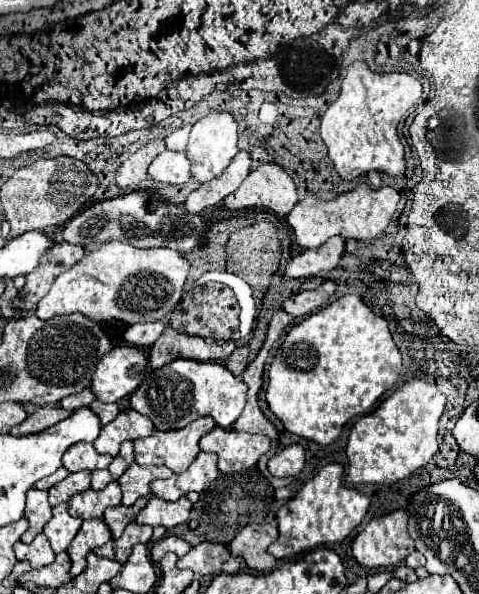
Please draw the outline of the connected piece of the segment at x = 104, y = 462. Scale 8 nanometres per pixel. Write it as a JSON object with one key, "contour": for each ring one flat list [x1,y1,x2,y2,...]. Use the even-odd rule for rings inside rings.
{"contour":[[81,442,81,444,75,444,73,448,67,450,67,454,63,456,63,466,71,472,97,470,97,468,107,468,111,464,111,460,113,460,113,456,99,454,93,448,93,444]]}

